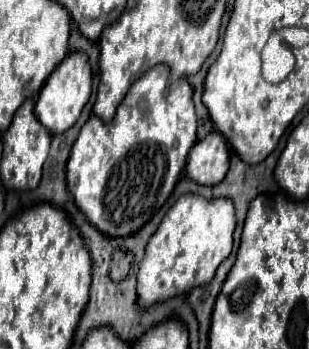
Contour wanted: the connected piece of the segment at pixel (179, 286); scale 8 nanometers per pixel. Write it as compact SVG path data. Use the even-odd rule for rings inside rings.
M199 194L179 196L147 244L145 258L139 268L139 304L151 306L209 282L215 276L217 266L233 248L235 226L235 206L229 198L207 200Z

